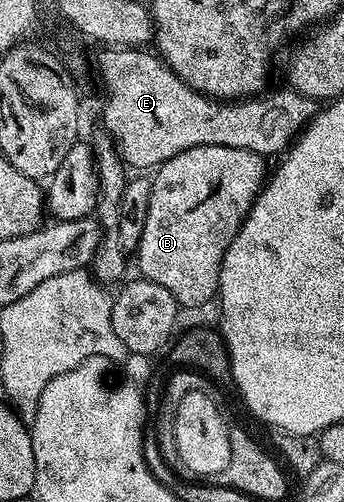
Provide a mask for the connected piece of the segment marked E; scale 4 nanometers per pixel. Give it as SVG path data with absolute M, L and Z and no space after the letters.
M106 47L102 51L98 57L98 77L102 80L103 91L106 92L106 102L102 105L100 125L114 140L114 146L118 148L124 165L134 171L153 170L168 159L180 155L180 151L188 151L189 148L201 145L243 148L244 151L263 155L278 152L281 154L318 114L320 108L315 98L305 97L289 87L283 87L279 93L267 92L261 99L229 101L207 97L205 93L198 93L192 87L188 87L188 83L181 81L161 57L153 52L145 53L145 48Z

